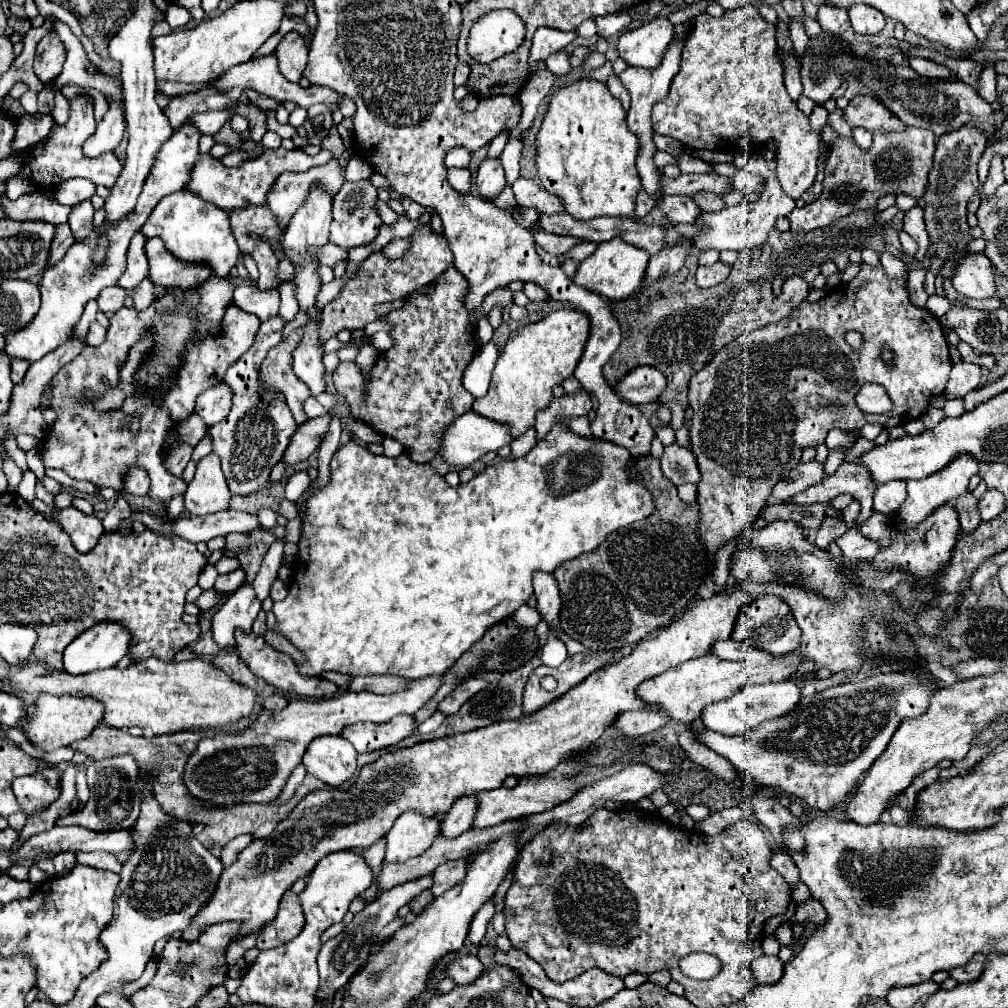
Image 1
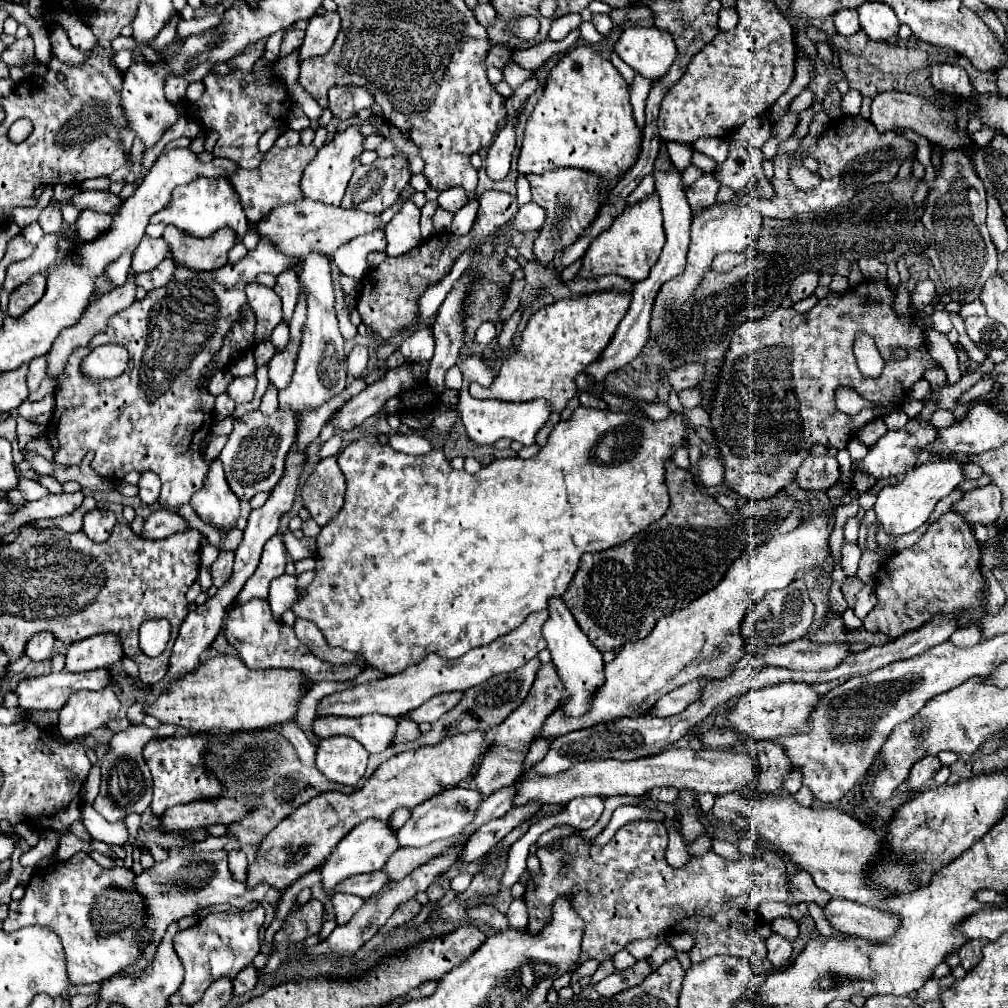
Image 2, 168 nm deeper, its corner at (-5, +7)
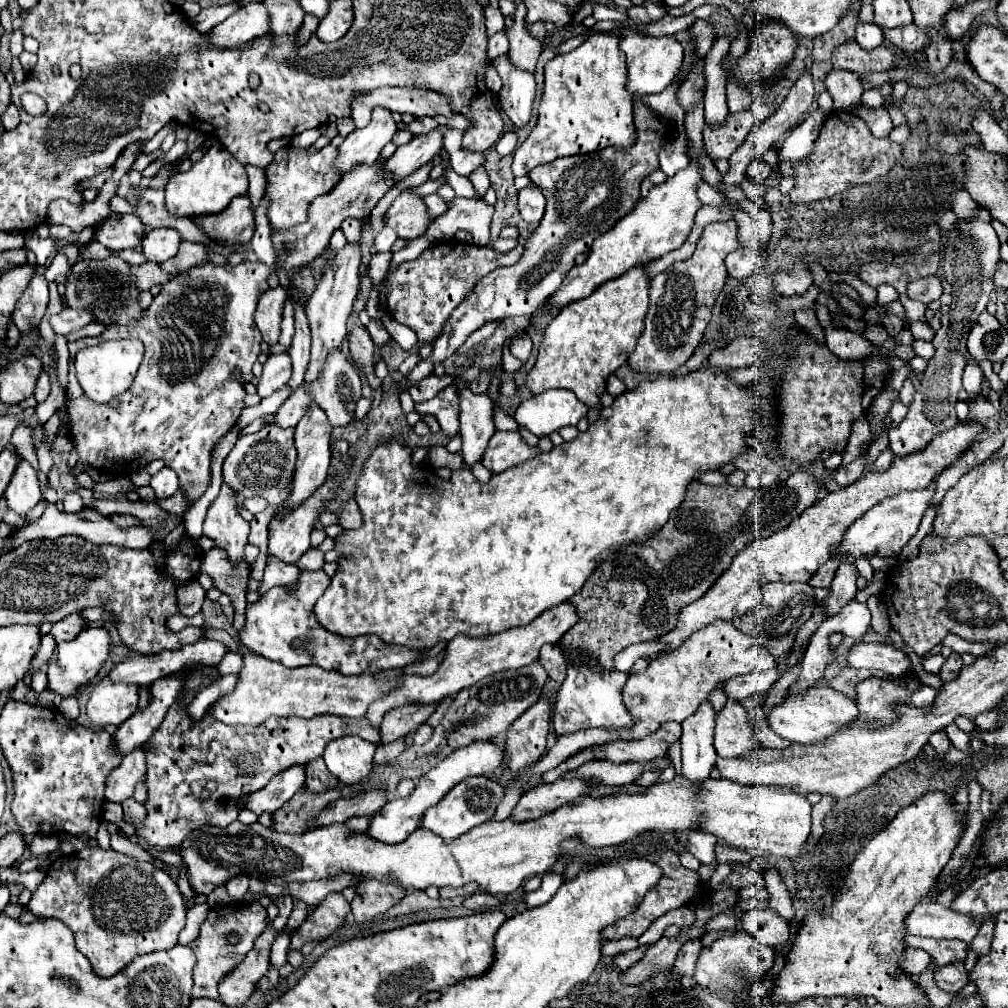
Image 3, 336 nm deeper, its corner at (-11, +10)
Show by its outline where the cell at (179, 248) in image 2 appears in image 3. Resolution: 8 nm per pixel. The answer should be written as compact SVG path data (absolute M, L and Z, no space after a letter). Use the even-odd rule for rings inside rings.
M236 197L224 213L216 217L192 217L192 221L214 241L226 247L246 245L254 233L254 217L248 197Z

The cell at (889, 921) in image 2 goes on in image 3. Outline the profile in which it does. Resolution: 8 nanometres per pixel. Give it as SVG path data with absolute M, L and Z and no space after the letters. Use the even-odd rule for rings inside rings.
M924 899L914 907L914 911L906 915L904 927L908 935L934 939L960 939L964 943L970 943L984 921L986 919L982 917L974 919L966 913L954 911L948 905Z

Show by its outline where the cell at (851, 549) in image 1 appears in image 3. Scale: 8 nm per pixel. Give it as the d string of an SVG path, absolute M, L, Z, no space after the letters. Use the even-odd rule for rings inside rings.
M844 561L840 565L840 569L836 571L836 577L830 585L832 595L826 597L822 603L826 605L826 615L834 615L838 613L848 601L852 601L852 597L856 595L856 579L858 579L858 569L854 563Z

